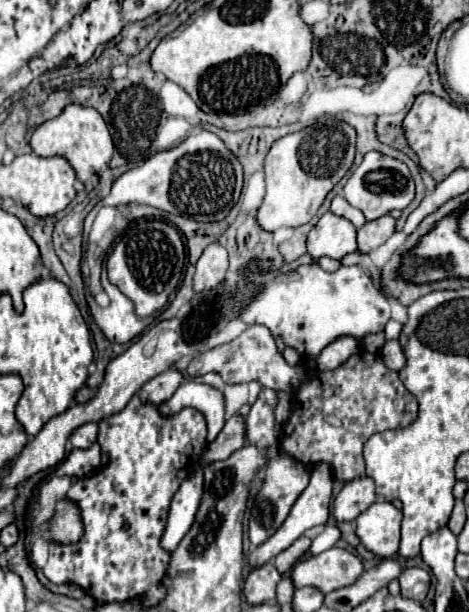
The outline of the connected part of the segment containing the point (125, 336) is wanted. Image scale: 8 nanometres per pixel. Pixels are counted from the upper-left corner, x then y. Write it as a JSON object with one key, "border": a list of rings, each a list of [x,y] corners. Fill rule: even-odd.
{"border":[[[106,260],[103,262],[102,268],[102,286],[106,290],[106,294],[110,296],[110,306],[106,308],[92,308],[92,316],[94,322],[100,326],[100,330],[104,332],[104,336],[110,342],[130,342],[132,338],[136,338],[154,318],[146,318],[140,320],[134,314],[134,306],[132,302],[114,286],[110,284],[110,280],[106,278]]]}

